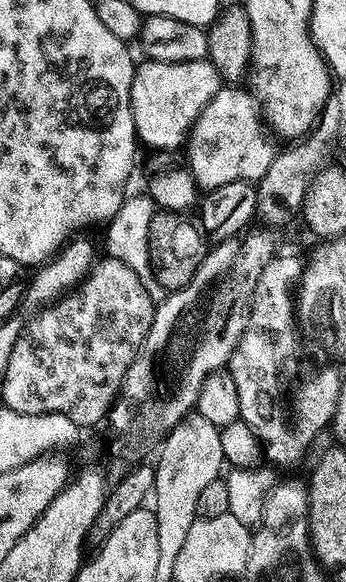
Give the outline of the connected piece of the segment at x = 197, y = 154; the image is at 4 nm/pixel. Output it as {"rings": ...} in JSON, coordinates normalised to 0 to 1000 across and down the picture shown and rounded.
{"rings":[[[642,148],[624,156],[618,168],[607,168],[555,216],[538,247],[538,282],[552,289],[569,318],[590,326],[691,309],[746,313],[769,299],[769,292],[780,292],[780,278],[792,278],[803,259],[795,244],[801,246],[769,218],[737,163],[705,148]]]}

